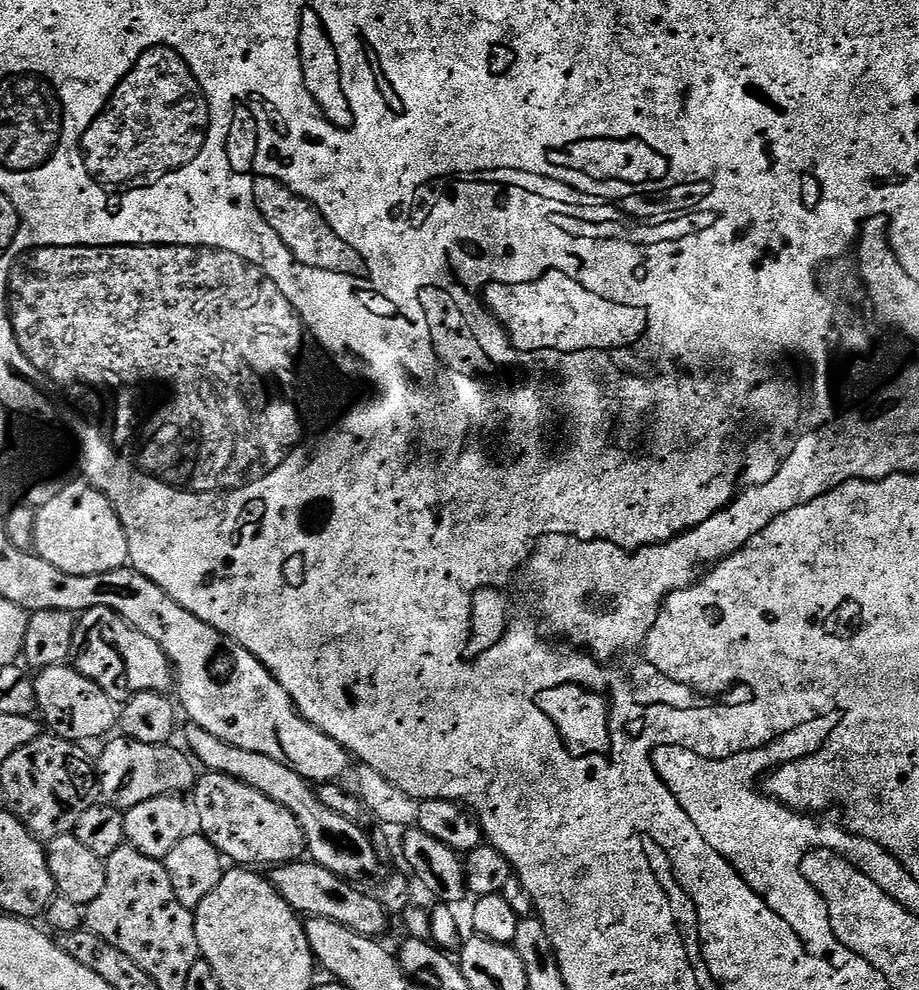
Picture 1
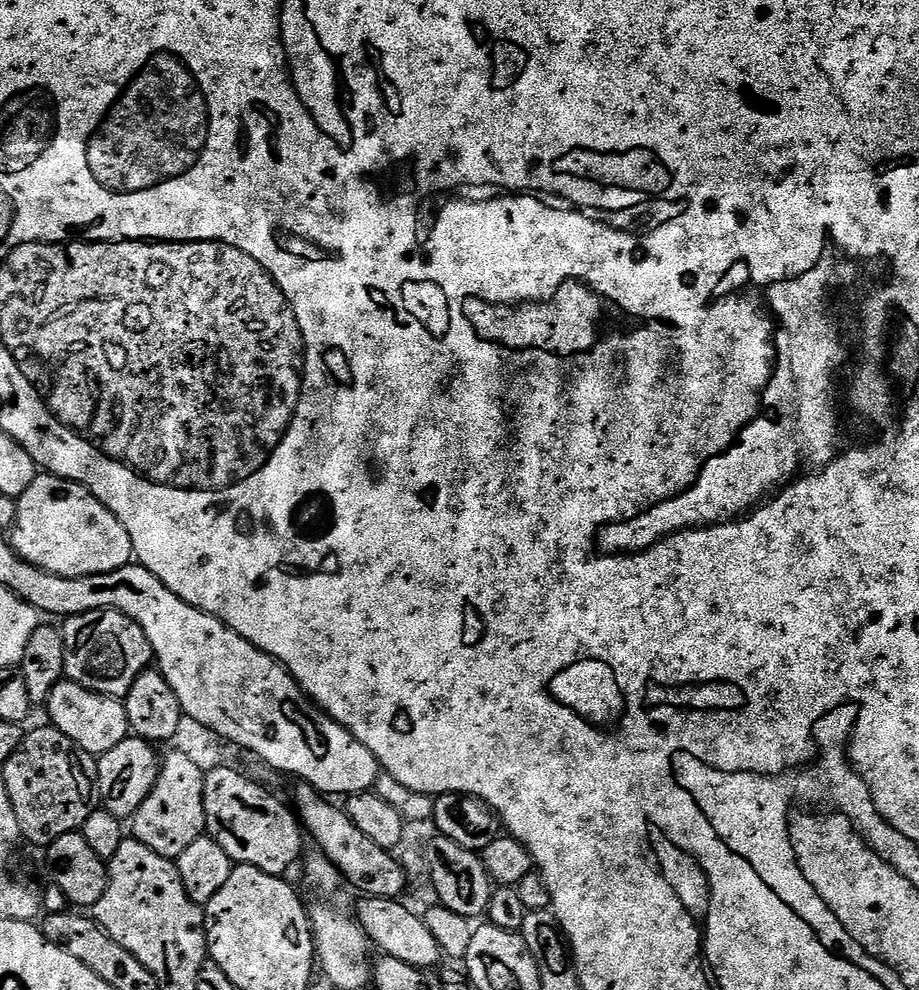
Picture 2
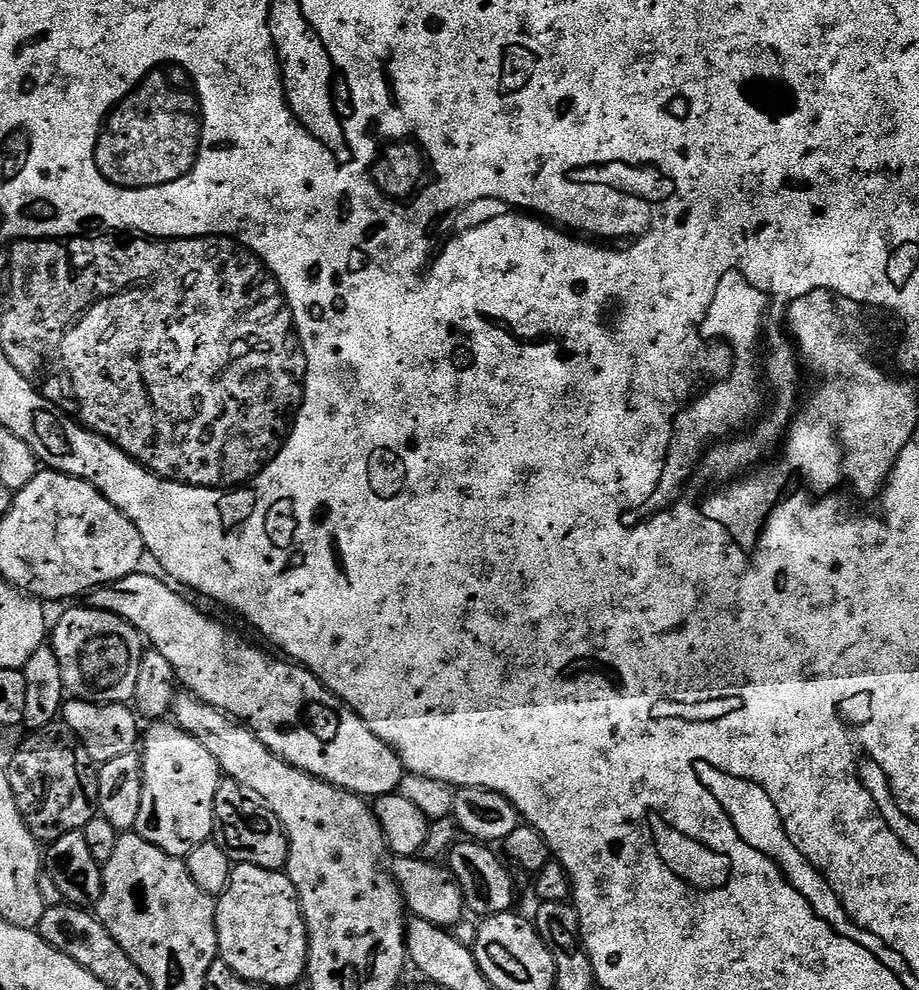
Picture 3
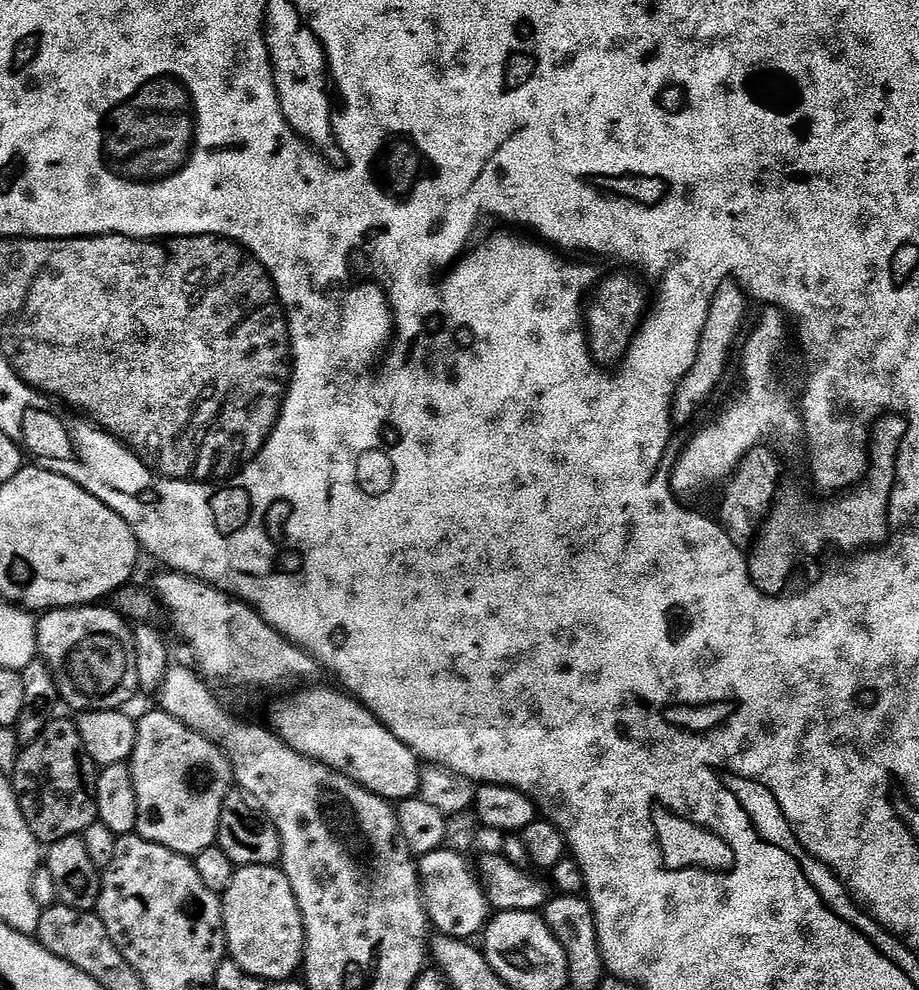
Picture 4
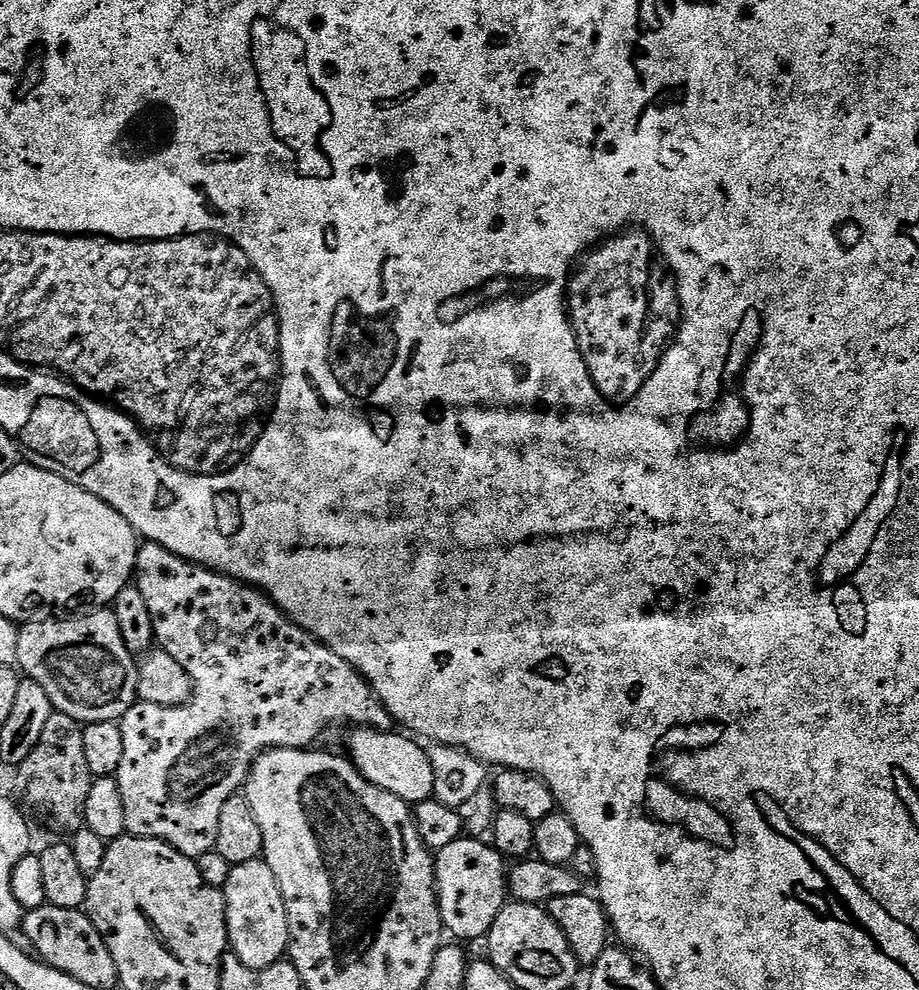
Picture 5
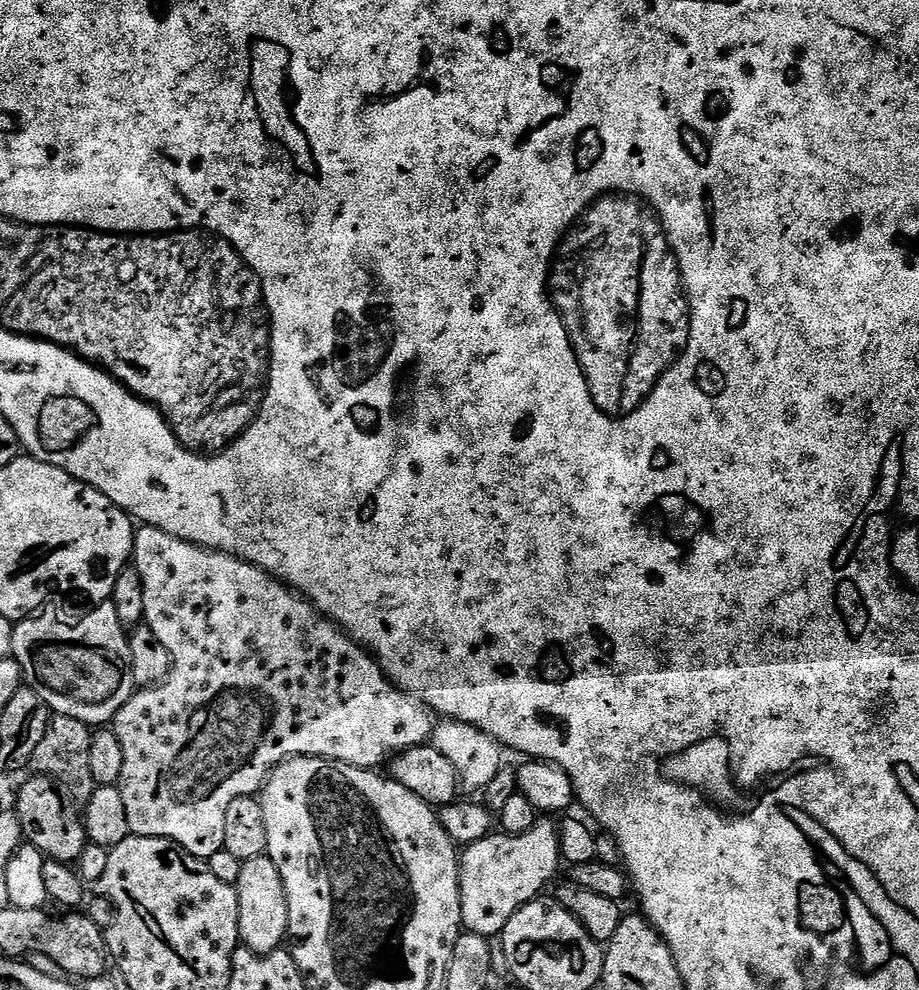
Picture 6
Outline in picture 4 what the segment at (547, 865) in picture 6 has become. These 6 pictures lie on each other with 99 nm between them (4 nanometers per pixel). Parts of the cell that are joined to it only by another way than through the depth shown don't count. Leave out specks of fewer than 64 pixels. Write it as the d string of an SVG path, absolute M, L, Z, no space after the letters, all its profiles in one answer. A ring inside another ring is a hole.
M448 846L419 857L420 889L424 892L424 908L428 911L431 927L441 936L468 940L479 933L490 919L488 896L484 893L477 873L465 857Z

